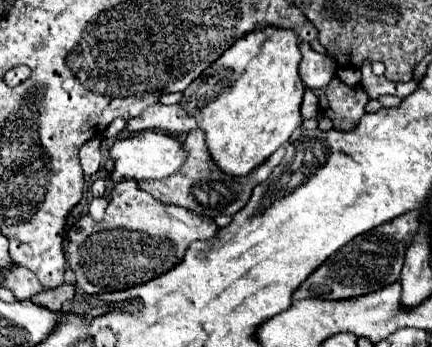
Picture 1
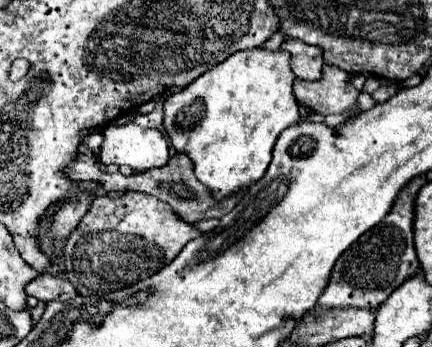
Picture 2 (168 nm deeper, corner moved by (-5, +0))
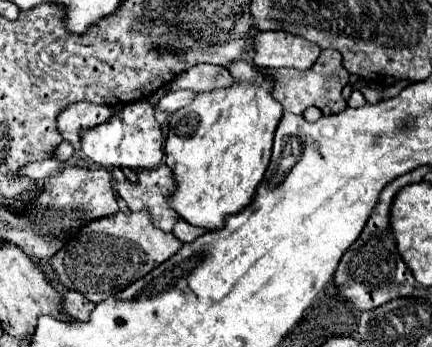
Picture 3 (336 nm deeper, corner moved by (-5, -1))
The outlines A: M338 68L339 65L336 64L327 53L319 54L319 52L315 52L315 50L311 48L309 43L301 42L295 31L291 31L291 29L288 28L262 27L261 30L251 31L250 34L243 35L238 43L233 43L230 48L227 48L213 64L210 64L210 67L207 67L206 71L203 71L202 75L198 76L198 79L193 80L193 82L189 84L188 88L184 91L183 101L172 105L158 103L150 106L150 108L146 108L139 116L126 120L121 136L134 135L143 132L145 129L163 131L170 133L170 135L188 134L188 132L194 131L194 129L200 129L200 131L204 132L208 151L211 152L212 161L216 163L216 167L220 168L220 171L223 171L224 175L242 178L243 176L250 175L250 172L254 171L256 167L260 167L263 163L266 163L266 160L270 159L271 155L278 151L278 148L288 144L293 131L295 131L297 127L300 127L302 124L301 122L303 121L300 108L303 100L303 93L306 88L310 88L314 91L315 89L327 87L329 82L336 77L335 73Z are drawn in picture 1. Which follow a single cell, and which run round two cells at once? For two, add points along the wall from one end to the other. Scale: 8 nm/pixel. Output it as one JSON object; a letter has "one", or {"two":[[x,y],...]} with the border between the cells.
{"A":{"two":[[301,42],[299,44],[301,59],[298,63],[298,73],[300,80],[306,87]]}}

